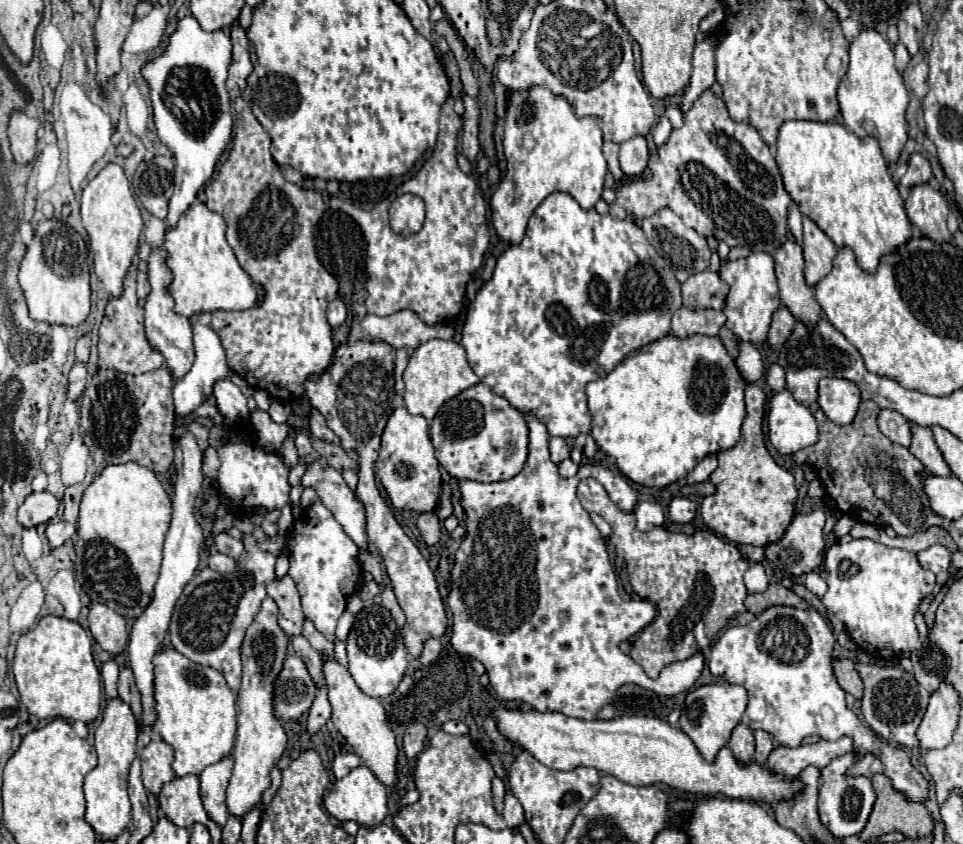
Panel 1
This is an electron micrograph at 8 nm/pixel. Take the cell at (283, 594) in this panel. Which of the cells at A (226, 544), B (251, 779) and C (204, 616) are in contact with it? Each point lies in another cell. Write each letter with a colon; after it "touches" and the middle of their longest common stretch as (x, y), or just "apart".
A: apart
B: touches (277, 616)
C: touches (266, 586)

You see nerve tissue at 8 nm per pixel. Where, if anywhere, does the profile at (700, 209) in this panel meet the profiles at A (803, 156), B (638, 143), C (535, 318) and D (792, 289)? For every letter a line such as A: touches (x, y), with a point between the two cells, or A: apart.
A: touches (781, 177)
B: touches (648, 157)
C: touches (619, 218)
D: touches (781, 243)

